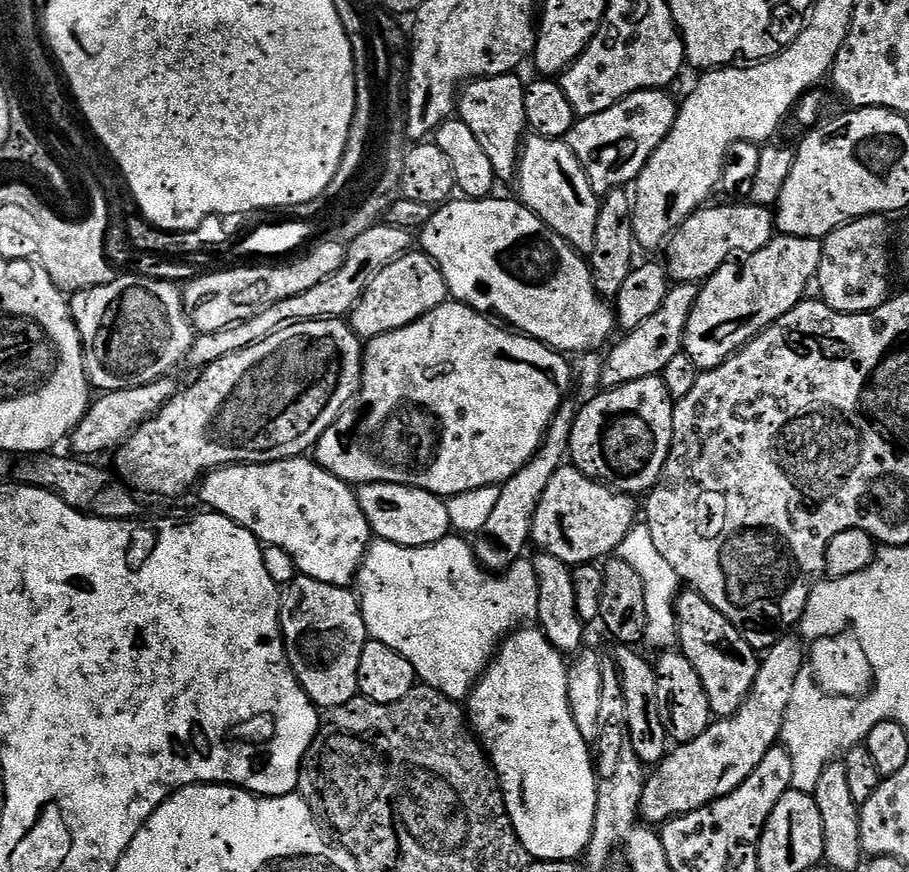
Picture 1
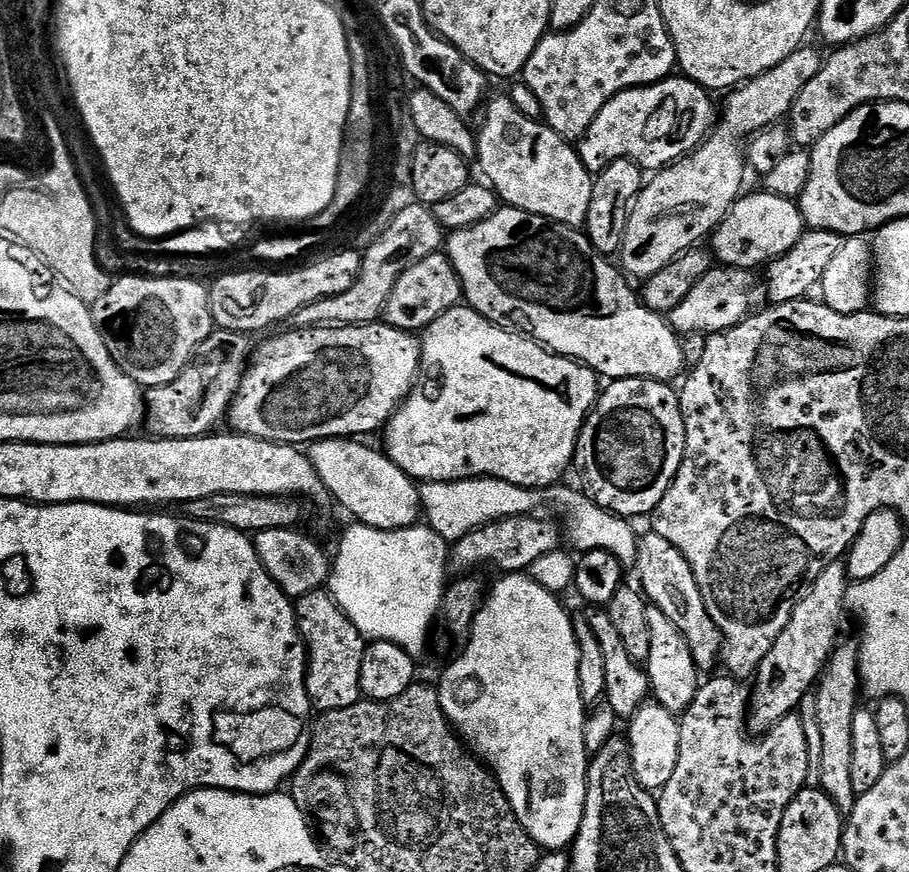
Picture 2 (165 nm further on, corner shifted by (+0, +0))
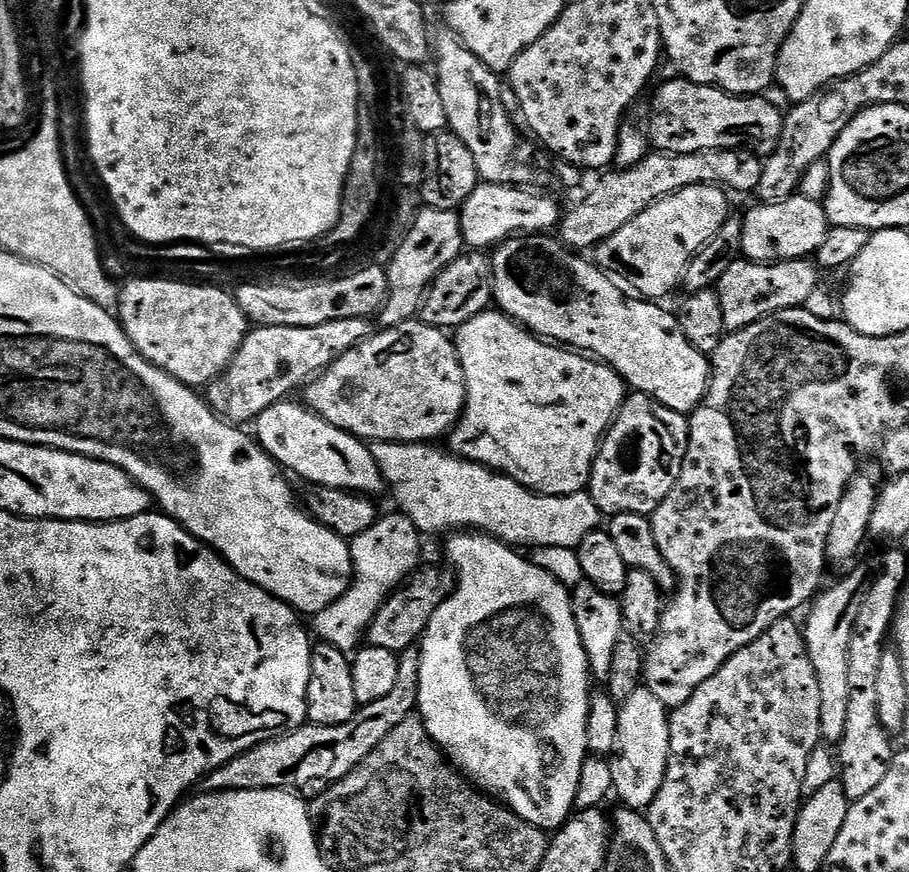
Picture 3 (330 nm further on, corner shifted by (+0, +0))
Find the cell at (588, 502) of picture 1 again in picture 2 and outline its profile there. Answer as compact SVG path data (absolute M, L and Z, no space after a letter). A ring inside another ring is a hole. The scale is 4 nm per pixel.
M511 516L495 520L483 528L475 528L470 534L458 538L450 548L450 568L456 574L472 574L476 568L497 568L500 574L524 574L538 558L557 551L562 544L562 528L559 523L547 524L532 516Z

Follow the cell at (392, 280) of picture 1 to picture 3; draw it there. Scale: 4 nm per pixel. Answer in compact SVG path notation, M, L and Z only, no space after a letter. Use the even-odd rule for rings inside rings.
M468 250L436 276L420 305L418 316L432 328L455 330L470 322L470 318L489 311L493 300L491 259L483 251Z

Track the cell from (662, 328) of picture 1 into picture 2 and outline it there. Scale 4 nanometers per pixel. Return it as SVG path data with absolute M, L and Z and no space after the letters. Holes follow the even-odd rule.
M713 266L706 274L706 278L702 278L702 282L698 282L698 286L694 286L694 290L686 294L686 299L668 313L668 325L681 338L729 332L734 326L748 319L753 311L752 291L756 288L756 280L752 276L755 275L751 271L742 268Z

